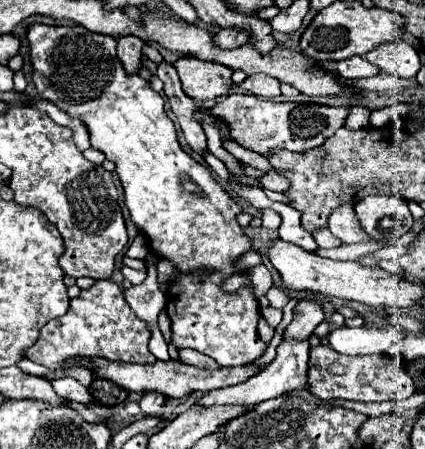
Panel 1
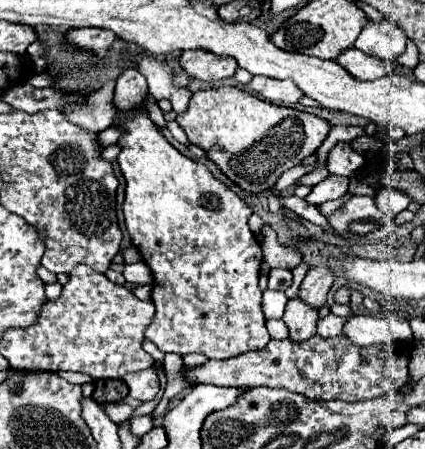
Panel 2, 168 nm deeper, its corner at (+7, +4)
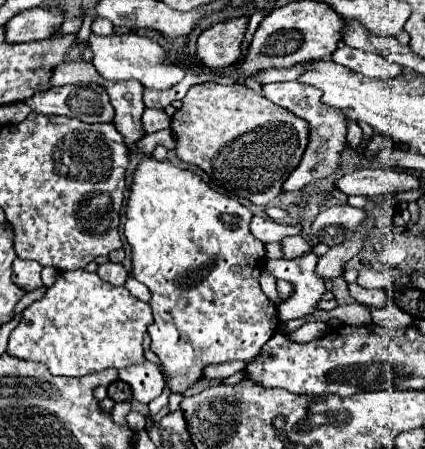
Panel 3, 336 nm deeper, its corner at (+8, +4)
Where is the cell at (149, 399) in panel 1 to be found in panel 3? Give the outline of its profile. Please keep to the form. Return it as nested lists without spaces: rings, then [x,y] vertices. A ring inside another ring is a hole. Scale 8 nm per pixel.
[[[150,361],[142,363],[142,365],[132,365],[132,367],[120,369],[118,371],[118,379],[124,381],[124,383],[128,383],[132,387],[134,399],[140,401],[140,403],[150,403],[164,389],[162,373]]]

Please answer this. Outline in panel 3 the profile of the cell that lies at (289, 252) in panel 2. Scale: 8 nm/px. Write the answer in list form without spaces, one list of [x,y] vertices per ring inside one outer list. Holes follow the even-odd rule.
[[[300,235],[284,237],[280,241],[280,247],[282,247],[284,259],[296,259],[296,257],[302,257],[302,255],[306,255],[306,253],[312,251],[312,245],[306,239],[302,239]]]

